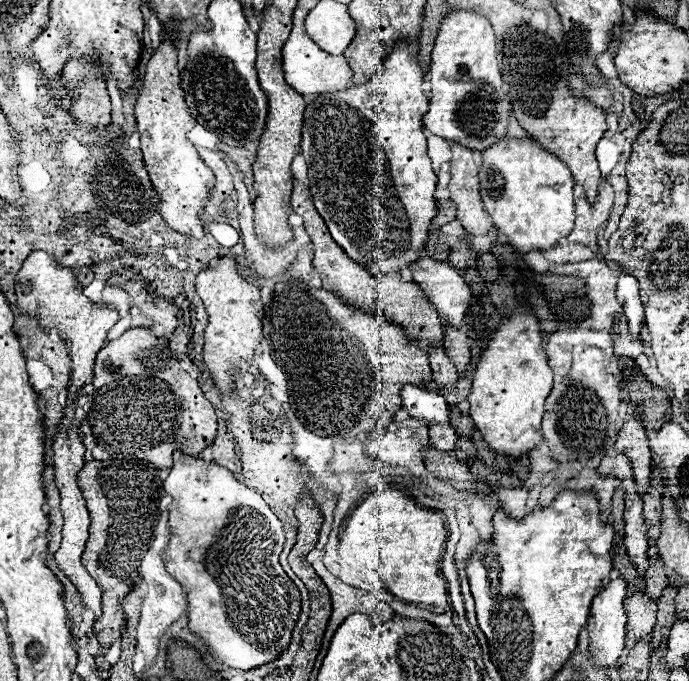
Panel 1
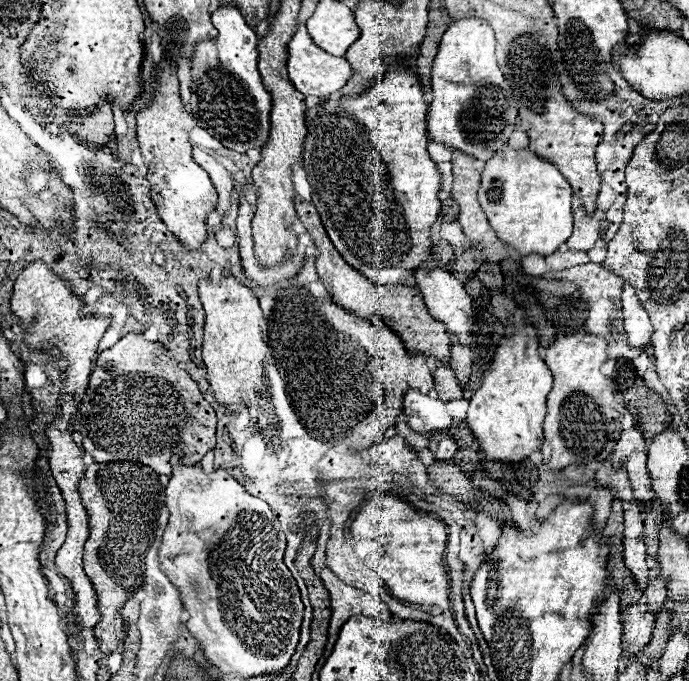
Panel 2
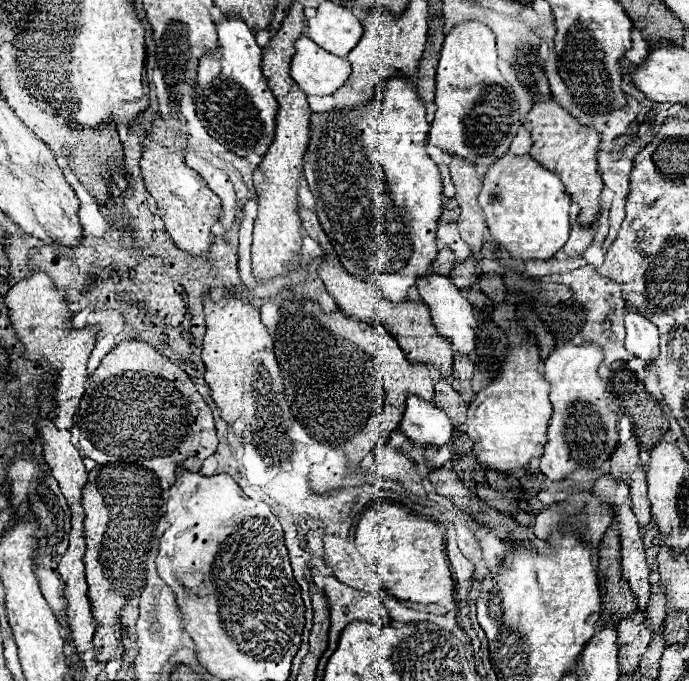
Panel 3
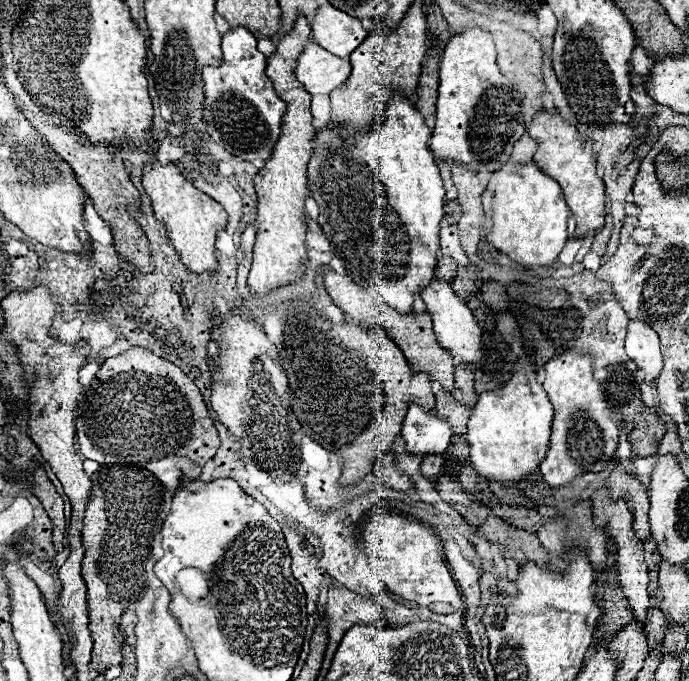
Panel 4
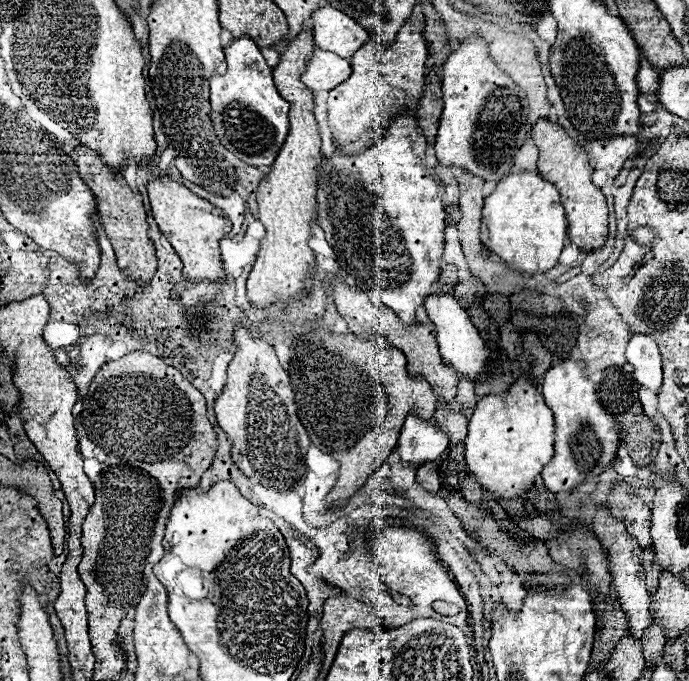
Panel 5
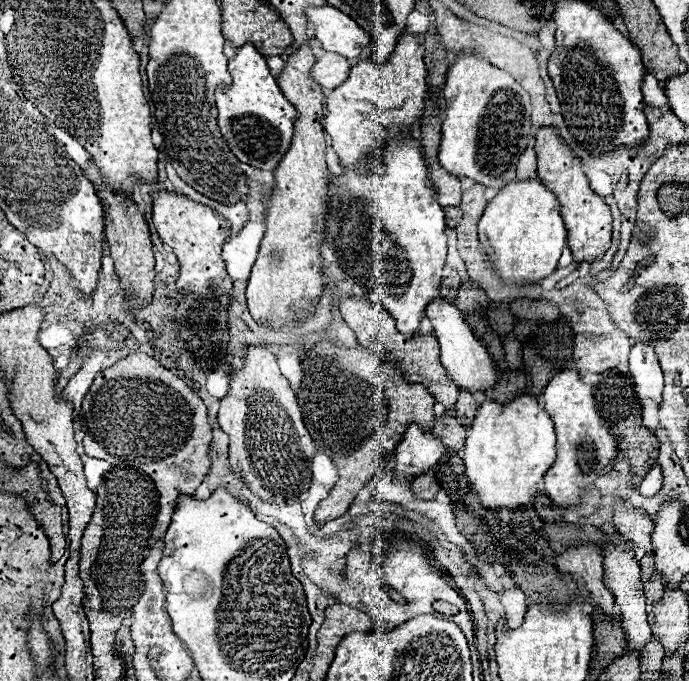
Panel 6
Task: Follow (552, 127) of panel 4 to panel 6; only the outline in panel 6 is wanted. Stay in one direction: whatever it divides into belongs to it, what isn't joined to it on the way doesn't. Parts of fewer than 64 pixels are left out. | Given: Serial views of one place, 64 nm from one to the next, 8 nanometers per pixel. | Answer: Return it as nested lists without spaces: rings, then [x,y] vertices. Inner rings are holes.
[[[552,126],[538,128],[534,148],[538,154],[538,178],[548,188],[552,188],[562,206],[562,216],[568,230],[568,246],[574,252],[574,260],[592,262],[600,258],[608,250],[612,238],[612,216],[608,204],[590,188],[590,182],[582,172],[580,158],[574,156],[570,146],[560,136],[554,134]]]

